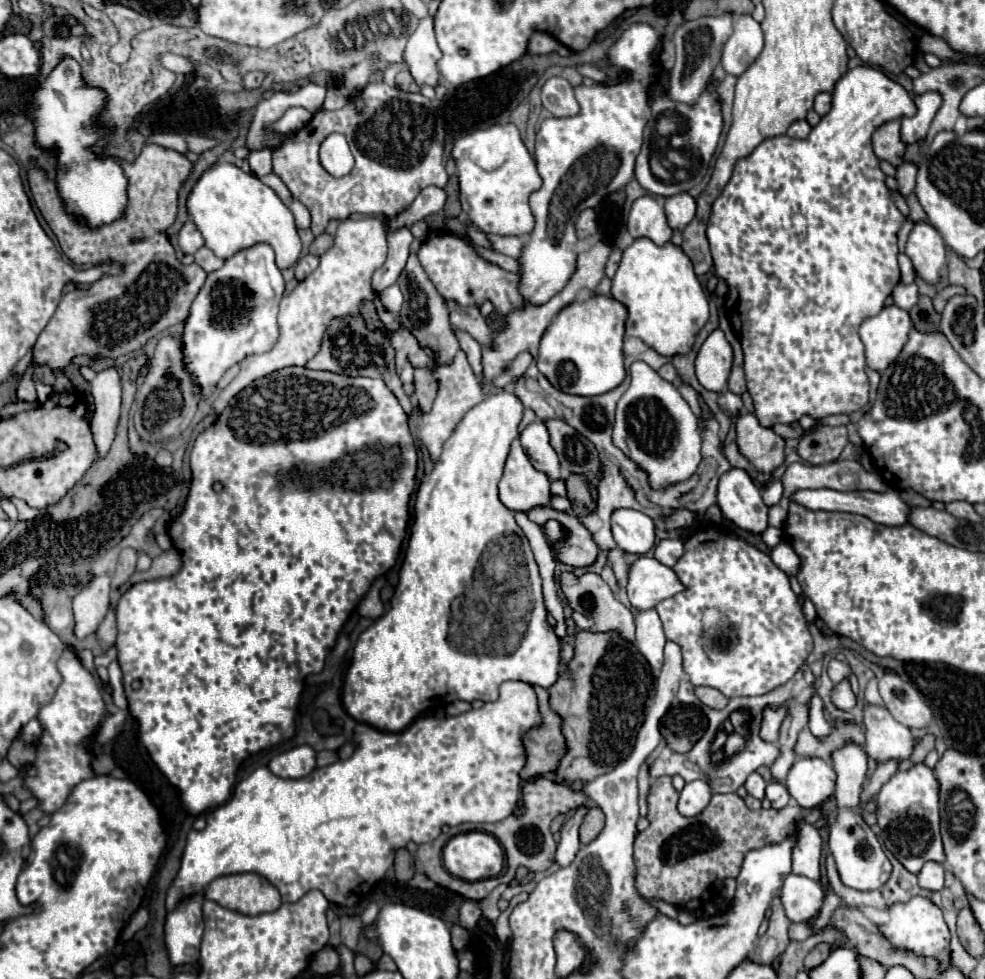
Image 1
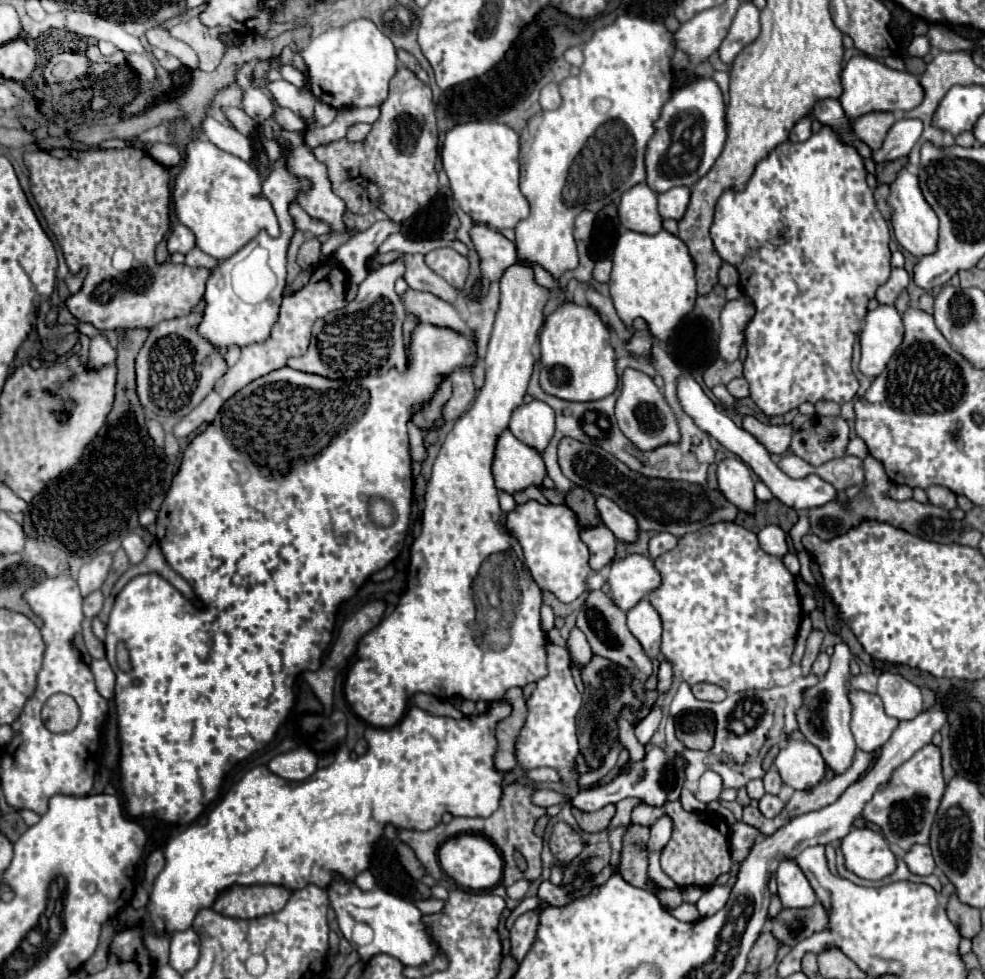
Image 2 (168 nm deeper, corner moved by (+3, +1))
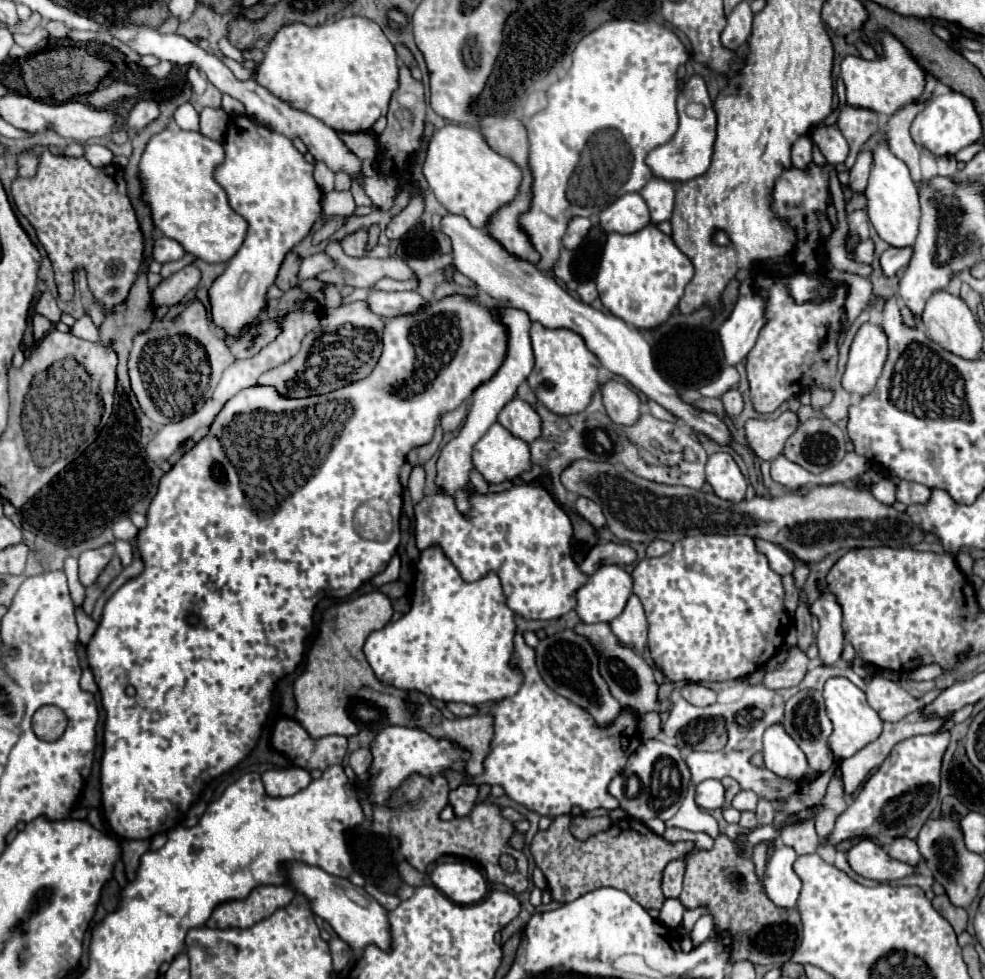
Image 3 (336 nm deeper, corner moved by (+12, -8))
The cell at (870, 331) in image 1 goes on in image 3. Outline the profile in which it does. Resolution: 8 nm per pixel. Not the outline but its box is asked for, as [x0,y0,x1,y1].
[842,323,888,395]

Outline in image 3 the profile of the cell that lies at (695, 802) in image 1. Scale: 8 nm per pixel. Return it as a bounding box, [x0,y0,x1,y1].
[696,779,724,809]

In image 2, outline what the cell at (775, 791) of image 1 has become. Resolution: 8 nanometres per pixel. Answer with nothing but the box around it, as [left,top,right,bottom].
[759,794,783,818]

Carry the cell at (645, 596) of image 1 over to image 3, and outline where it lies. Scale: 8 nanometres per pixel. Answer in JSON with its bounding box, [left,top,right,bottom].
[576,567,632,623]

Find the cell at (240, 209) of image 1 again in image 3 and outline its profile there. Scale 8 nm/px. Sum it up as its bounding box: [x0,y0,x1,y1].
[140,127,248,263]

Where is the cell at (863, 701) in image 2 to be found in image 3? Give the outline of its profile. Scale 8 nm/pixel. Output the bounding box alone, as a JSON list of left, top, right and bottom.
[824,677,882,759]

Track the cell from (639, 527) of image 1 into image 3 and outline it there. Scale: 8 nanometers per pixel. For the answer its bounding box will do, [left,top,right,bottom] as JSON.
[576,497,606,529]

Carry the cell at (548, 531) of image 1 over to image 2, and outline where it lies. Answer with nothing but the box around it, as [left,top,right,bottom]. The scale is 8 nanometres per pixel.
[505,500,605,604]

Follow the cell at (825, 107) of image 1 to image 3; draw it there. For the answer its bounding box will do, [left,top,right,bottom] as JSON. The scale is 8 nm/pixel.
[810,125,848,165]

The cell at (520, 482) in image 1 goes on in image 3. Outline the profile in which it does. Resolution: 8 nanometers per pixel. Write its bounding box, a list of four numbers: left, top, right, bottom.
[472,423,532,483]

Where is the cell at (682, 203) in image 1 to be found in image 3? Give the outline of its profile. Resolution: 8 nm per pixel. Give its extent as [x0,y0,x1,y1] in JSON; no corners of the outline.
[640,179,674,223]

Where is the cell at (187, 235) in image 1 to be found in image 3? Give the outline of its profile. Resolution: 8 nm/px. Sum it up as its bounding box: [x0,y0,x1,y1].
[152,237,184,263]

